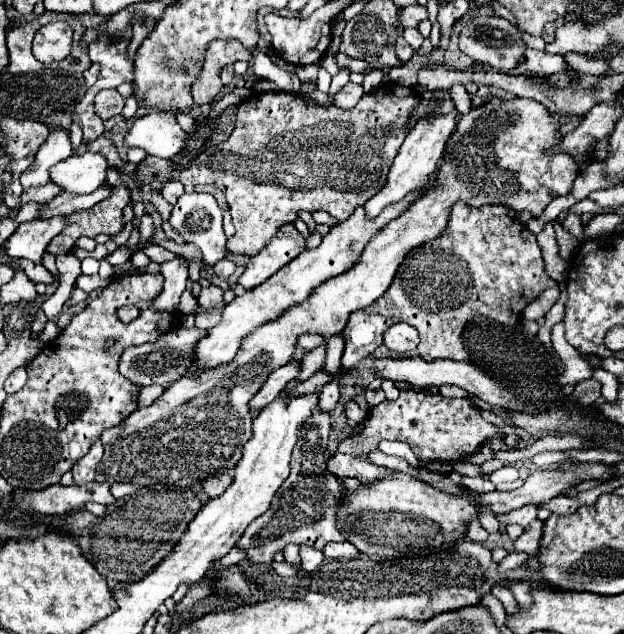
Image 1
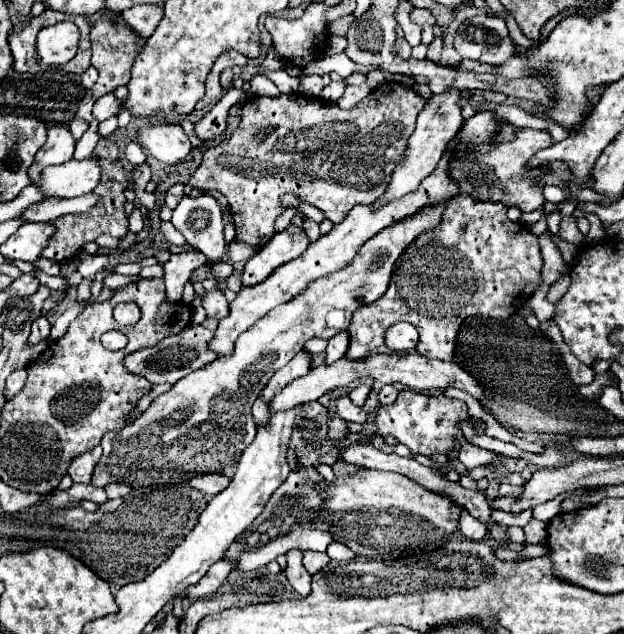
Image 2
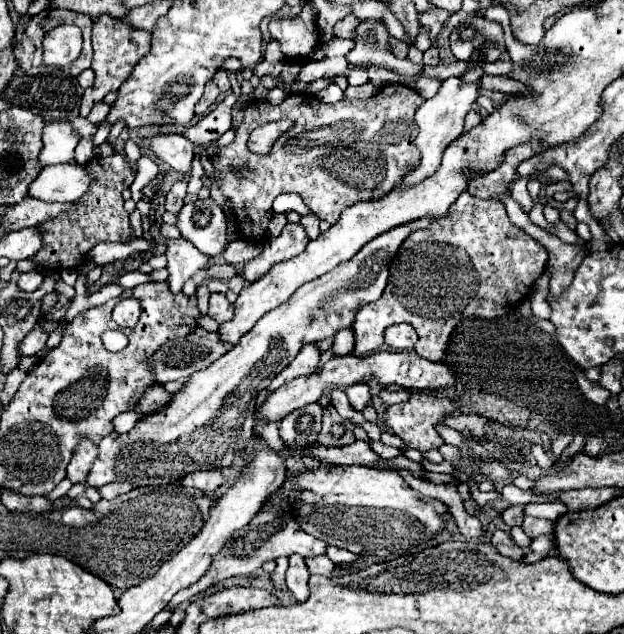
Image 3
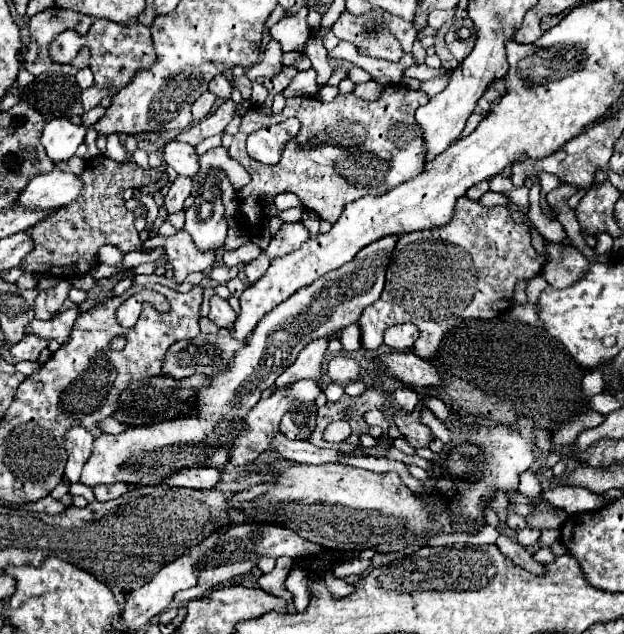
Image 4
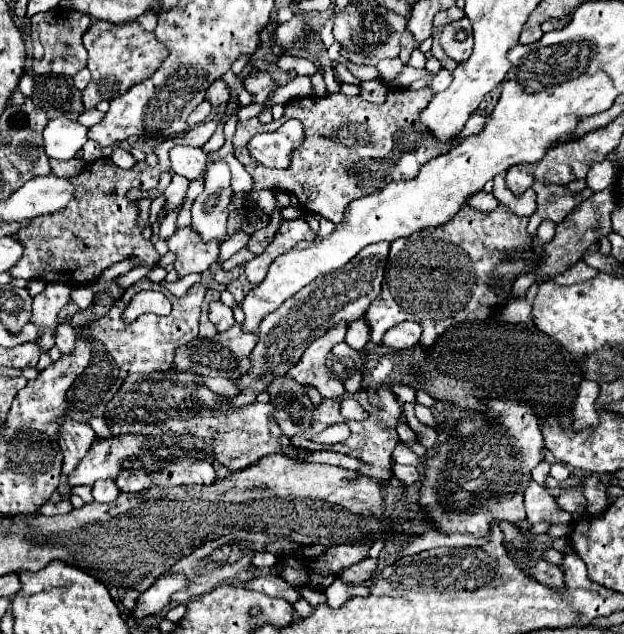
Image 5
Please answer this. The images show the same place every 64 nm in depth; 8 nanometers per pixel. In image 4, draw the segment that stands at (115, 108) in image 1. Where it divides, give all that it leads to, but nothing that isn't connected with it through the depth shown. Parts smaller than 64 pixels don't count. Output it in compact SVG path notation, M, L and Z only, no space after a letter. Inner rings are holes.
M96 106L96 108L92 108L90 112L84 112L84 114L82 114L82 124L84 124L84 126L94 126L94 124L104 116L104 112L106 112L106 110L104 110L102 106Z

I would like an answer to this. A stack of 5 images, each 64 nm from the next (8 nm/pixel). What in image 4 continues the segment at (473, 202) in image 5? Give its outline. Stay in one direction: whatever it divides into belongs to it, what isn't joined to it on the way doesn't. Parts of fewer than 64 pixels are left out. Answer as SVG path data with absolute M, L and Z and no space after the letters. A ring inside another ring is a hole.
M486 192L484 196L480 196L478 202L480 202L484 208L492 208L492 206L498 206L498 204L502 204L502 206L508 204L506 196L504 196L504 194L496 194L496 192Z

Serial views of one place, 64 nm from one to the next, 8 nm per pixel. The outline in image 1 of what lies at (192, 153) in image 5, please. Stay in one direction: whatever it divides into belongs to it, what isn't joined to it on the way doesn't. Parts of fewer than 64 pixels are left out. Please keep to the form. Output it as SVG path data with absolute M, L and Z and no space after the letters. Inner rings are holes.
M152 110L144 118L136 118L128 136L128 146L138 146L150 156L172 160L186 148L186 132L170 112Z

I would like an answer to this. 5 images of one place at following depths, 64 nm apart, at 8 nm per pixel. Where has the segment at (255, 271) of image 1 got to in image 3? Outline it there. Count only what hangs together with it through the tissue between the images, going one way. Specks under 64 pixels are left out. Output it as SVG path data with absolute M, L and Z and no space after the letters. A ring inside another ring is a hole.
M286 224L282 234L276 238L270 238L264 244L264 250L260 256L252 258L250 262L246 262L244 266L244 278L248 282L256 282L260 276L264 276L276 262L280 260L290 260L294 256L298 256L306 244L308 244L308 236L302 228L302 224Z

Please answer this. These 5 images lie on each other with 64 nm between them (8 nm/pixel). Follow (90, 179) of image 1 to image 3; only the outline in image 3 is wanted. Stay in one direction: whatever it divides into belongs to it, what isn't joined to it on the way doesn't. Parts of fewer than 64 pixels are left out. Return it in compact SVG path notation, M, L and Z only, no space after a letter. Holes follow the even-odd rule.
M80 164L46 166L30 184L28 196L42 202L76 202L90 184L90 176Z

